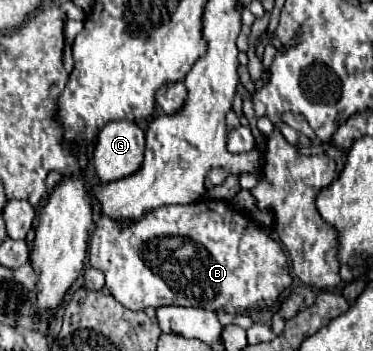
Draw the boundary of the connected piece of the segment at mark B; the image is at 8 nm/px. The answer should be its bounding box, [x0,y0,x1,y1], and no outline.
[89,199,291,313]

